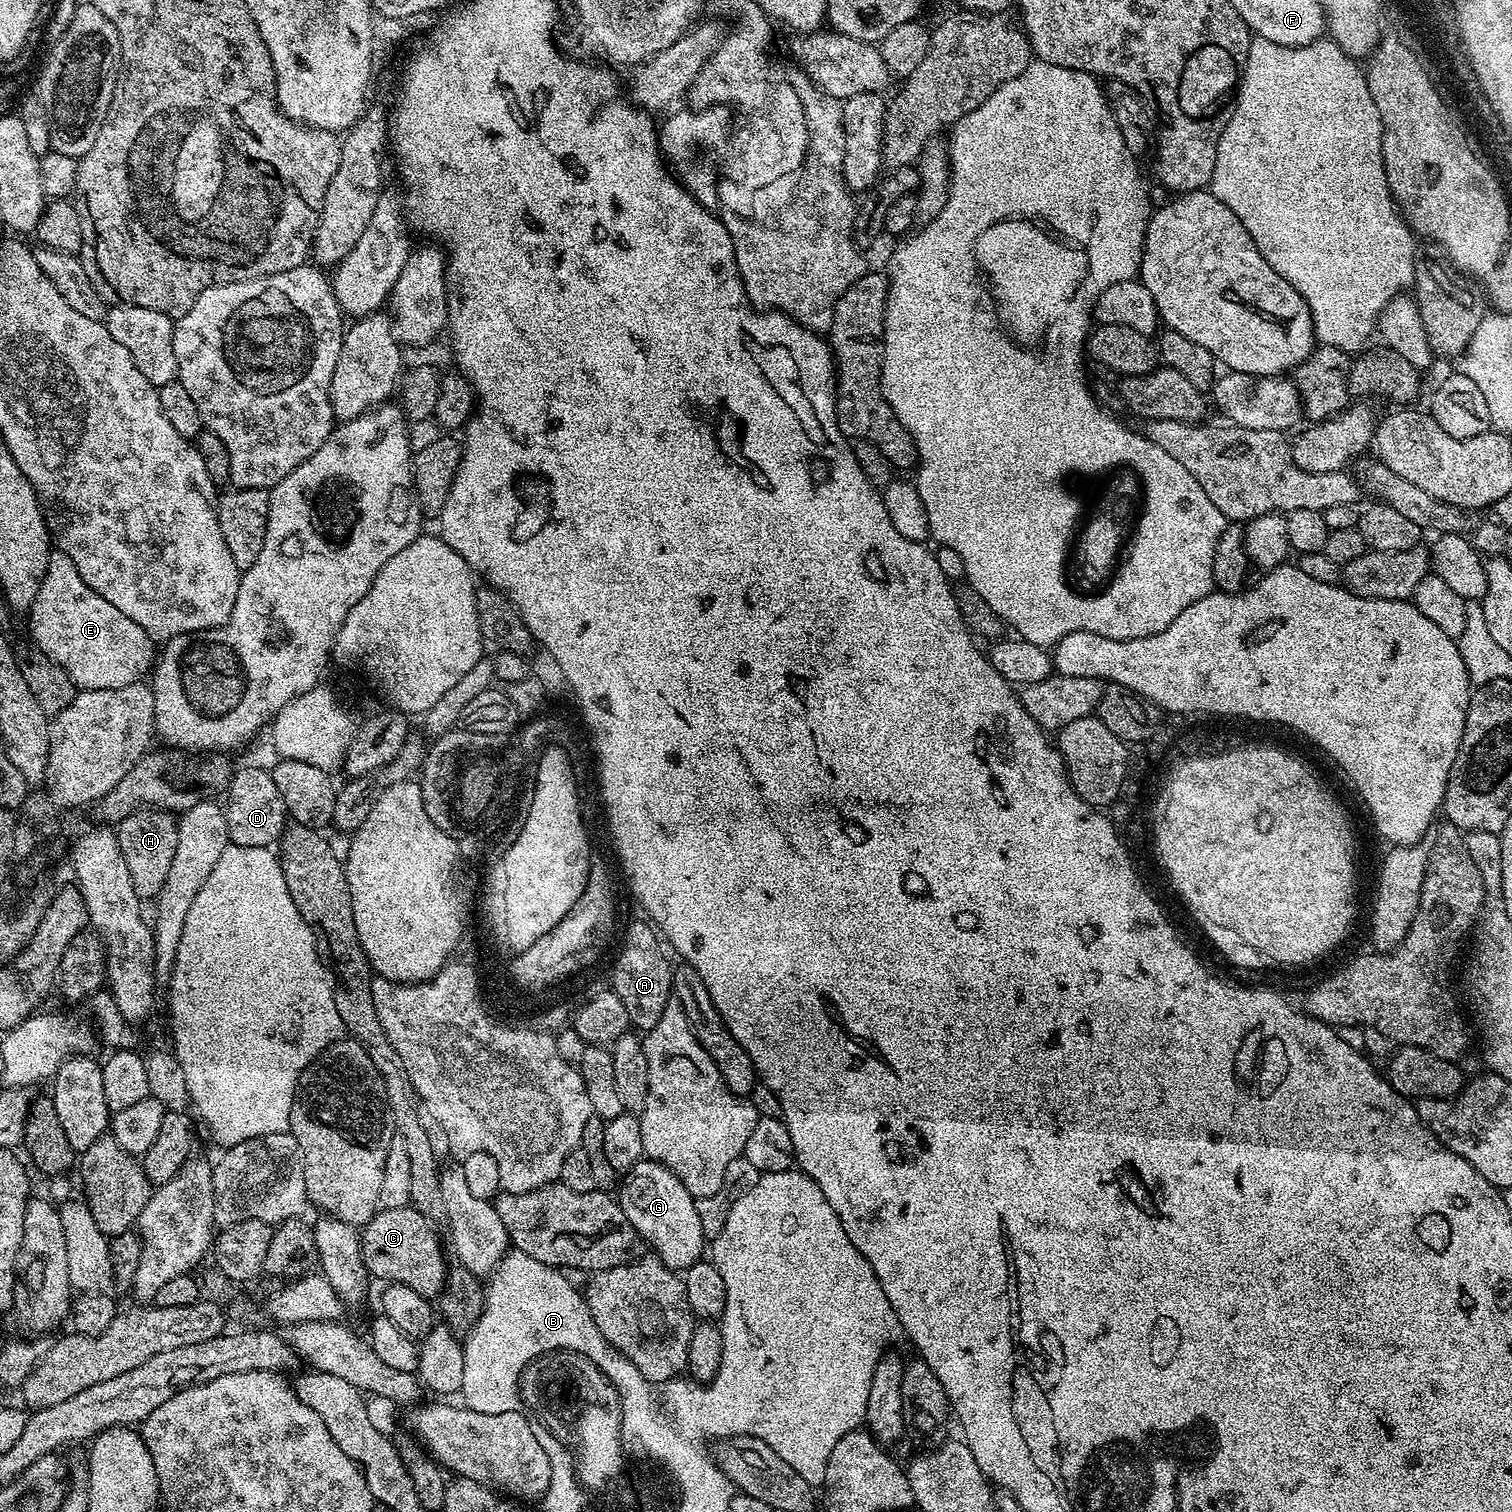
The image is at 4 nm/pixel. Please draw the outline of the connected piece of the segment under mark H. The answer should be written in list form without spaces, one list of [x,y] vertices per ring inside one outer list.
[[[143,808],[130,814],[130,818],[122,818],[114,831],[122,858],[126,860],[126,870],[130,870],[134,890],[142,898],[156,897],[162,890],[162,882],[166,882],[170,865],[174,863],[174,850],[178,846],[177,817],[161,808]]]

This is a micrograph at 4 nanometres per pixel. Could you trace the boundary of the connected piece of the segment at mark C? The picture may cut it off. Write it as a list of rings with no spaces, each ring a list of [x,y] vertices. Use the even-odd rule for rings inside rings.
[[[380,1208],[360,1232],[360,1249],[369,1277],[388,1284],[410,1286],[418,1294],[439,1297],[444,1289],[449,1265],[444,1264],[444,1248],[436,1237],[437,1229],[417,1208]]]

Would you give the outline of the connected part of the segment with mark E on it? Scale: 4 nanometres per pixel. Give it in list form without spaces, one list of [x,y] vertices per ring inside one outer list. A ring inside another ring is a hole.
[[[52,550],[48,553],[46,562],[46,574],[42,578],[42,586],[38,586],[38,595],[34,597],[32,607],[26,613],[28,619],[28,628],[32,631],[30,636],[31,643],[37,644],[66,674],[70,674],[72,683],[80,690],[114,690],[122,686],[141,683],[153,671],[154,661],[158,656],[157,645],[134,622],[134,618],[126,618],[118,606],[110,606],[102,594],[94,594],[86,582],[82,582],[82,574],[78,574],[78,566],[70,562],[66,554],[58,550]]]

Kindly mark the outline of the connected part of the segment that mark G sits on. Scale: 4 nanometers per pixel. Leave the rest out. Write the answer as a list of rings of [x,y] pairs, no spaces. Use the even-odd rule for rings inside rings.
[[[641,1158],[629,1172],[623,1173],[619,1188],[622,1214],[630,1218],[630,1226],[634,1226],[637,1237],[652,1247],[649,1249],[667,1268],[689,1268],[705,1255],[706,1237],[698,1219],[696,1197],[682,1186],[682,1182],[678,1182],[678,1178],[674,1178],[674,1174],[670,1174],[670,1170],[666,1170],[666,1166]]]

